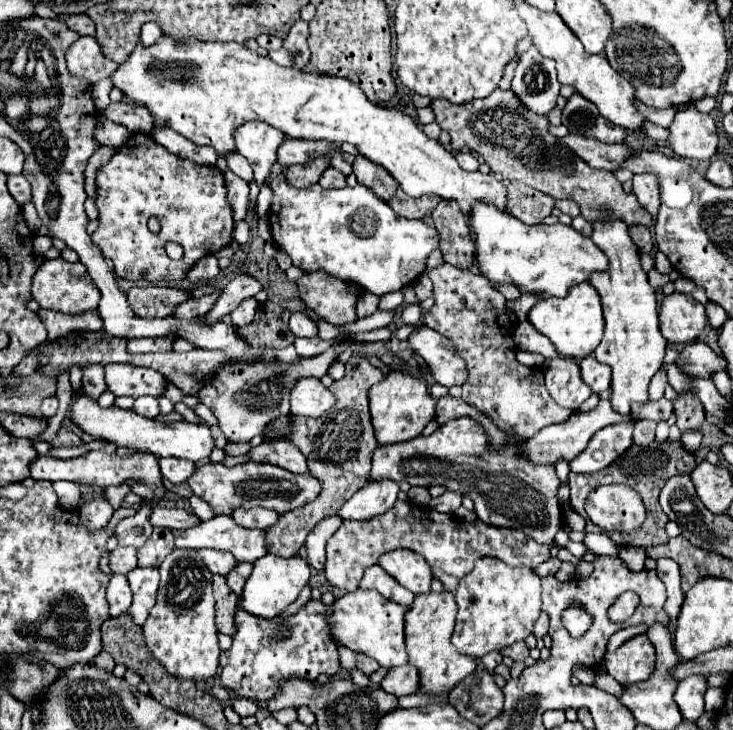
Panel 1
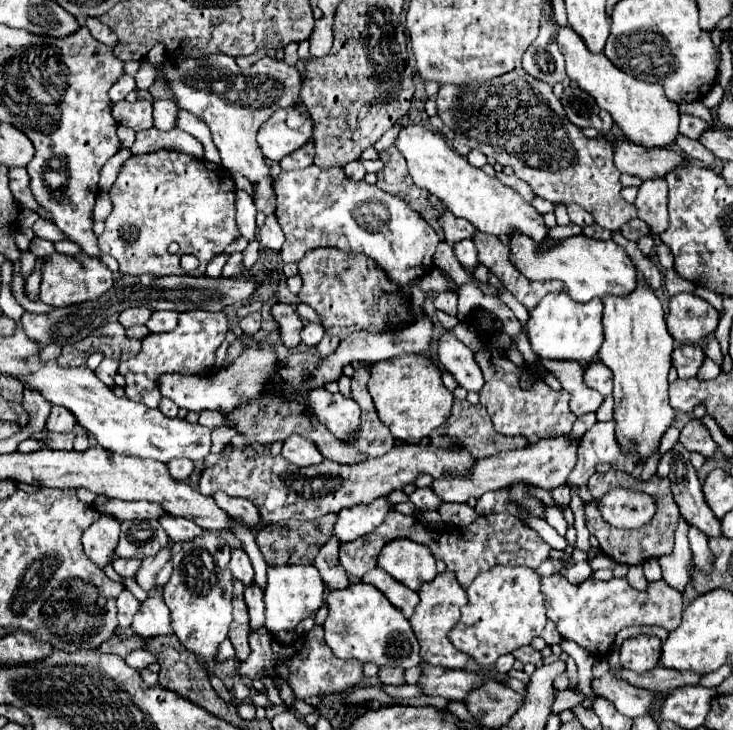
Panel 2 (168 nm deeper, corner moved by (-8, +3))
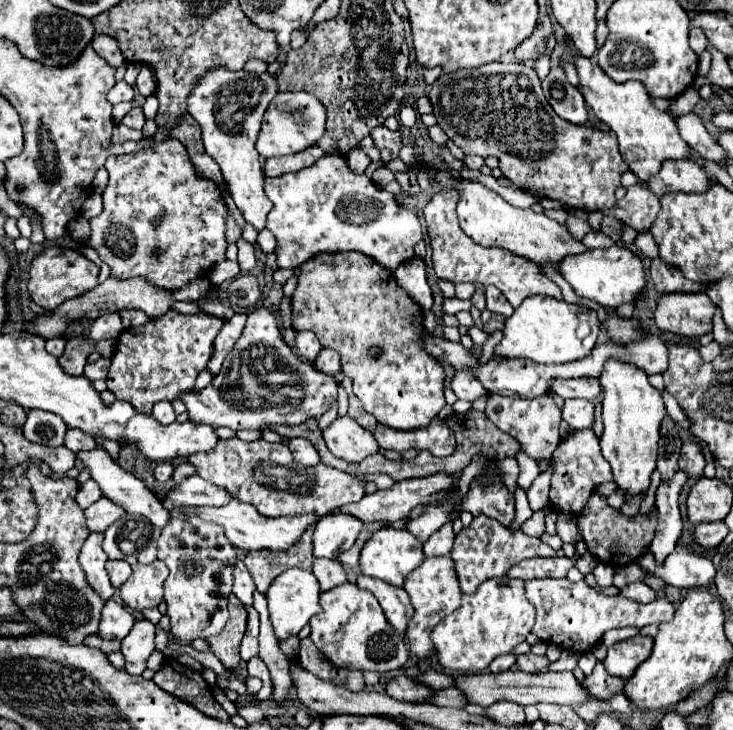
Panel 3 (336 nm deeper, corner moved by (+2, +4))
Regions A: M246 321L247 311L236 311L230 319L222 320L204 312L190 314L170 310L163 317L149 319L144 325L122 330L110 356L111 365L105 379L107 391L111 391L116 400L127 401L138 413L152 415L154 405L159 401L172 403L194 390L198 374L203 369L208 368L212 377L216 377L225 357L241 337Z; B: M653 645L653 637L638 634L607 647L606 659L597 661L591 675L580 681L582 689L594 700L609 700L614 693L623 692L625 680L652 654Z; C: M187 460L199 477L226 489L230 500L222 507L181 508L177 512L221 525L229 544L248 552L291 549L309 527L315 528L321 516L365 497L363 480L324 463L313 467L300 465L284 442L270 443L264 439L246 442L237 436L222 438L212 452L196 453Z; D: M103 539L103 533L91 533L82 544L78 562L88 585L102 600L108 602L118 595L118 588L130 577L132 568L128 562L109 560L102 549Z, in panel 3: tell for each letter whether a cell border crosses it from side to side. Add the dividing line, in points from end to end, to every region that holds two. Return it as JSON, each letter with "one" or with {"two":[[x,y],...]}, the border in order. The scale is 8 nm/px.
{"A":{"two":[[225,320],[213,338],[212,354],[207,361],[207,367]]},"B":{"two":[[603,661],[603,667],[608,673],[625,679]]},"C":{"two":[[230,498],[247,502],[266,516],[299,515],[307,512],[320,516]]},"D":{"two":[[109,560],[104,565],[104,568],[109,581],[117,589]]}}

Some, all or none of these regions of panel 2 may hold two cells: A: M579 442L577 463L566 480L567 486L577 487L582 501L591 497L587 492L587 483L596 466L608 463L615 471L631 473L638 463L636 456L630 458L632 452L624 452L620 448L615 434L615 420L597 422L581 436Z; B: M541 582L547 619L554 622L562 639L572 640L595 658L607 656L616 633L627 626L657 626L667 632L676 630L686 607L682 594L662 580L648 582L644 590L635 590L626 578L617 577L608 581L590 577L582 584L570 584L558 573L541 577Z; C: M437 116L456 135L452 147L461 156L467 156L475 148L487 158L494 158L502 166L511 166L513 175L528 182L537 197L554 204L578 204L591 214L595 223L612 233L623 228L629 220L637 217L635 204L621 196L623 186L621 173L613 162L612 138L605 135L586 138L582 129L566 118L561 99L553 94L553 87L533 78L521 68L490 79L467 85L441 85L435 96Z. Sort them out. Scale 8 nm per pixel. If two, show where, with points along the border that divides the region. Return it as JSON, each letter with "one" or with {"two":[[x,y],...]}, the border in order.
{"A":"one","B":"one","C":"one"}

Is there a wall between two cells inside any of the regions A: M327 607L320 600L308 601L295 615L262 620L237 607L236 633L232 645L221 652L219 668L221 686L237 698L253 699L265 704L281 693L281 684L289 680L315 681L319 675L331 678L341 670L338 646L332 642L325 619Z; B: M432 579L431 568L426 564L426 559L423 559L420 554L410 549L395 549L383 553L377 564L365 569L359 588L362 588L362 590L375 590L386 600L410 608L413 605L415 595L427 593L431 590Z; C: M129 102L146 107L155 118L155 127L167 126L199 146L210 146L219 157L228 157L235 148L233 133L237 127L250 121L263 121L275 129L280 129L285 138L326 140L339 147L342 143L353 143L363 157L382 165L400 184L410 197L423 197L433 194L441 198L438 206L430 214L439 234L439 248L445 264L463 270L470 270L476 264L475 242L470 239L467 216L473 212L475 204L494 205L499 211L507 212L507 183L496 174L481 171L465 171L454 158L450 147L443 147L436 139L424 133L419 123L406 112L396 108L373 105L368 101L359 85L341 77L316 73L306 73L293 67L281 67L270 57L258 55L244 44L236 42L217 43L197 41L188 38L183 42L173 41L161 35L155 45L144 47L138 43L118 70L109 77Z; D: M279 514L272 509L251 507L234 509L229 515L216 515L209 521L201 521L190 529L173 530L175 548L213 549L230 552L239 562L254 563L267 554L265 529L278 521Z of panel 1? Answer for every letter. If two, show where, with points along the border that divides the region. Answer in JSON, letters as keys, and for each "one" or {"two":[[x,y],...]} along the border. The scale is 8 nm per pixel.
{"A":"one","B":{"two":[[377,564],[396,579],[414,595]]},"C":{"two":[[441,200],[452,199],[459,210],[466,216]]},"D":{"two":[[228,516],[242,527],[264,530]]}}

